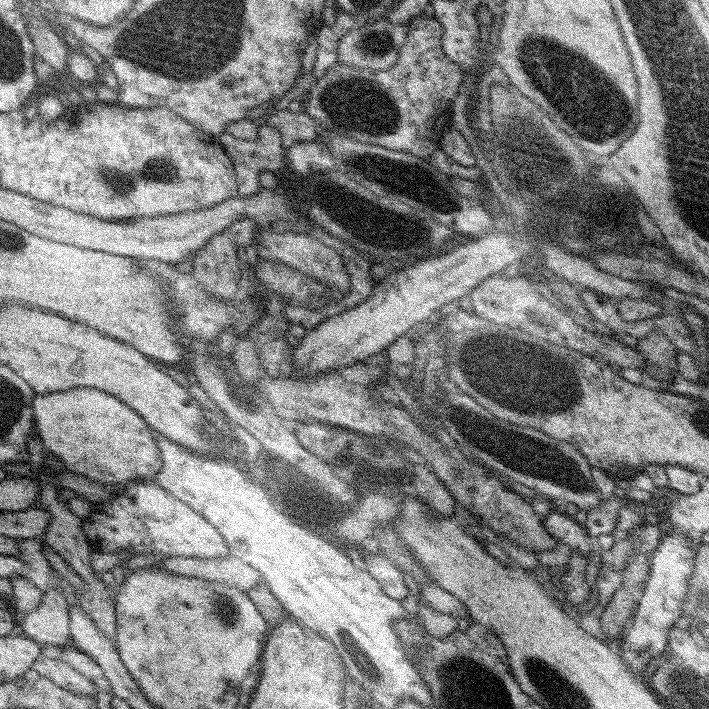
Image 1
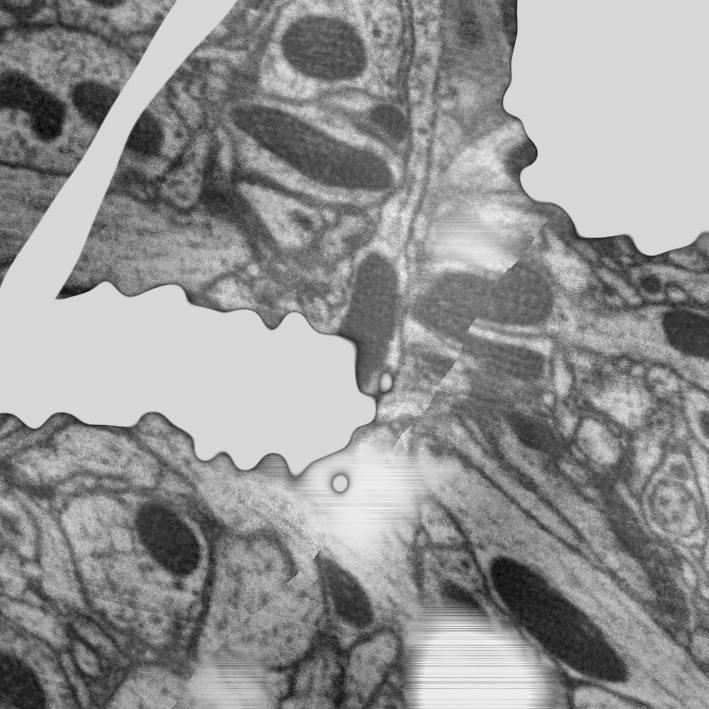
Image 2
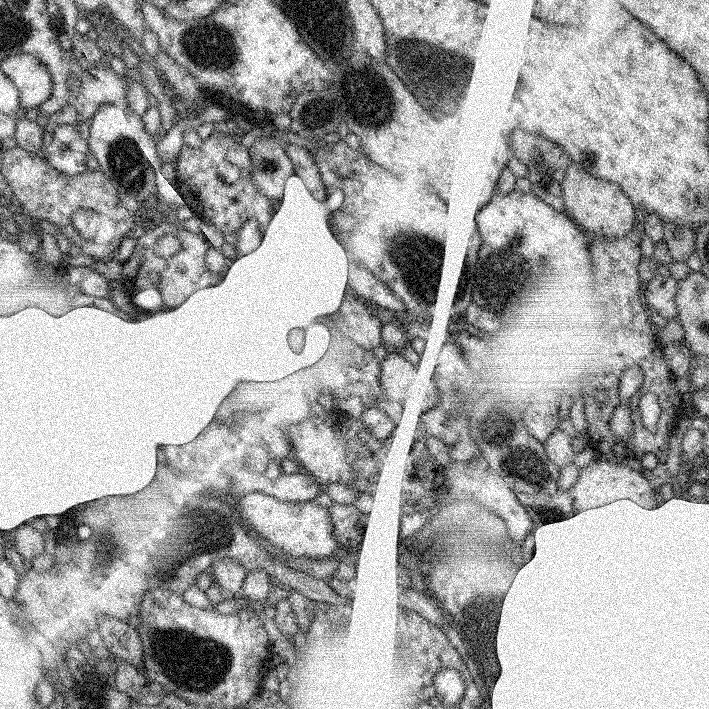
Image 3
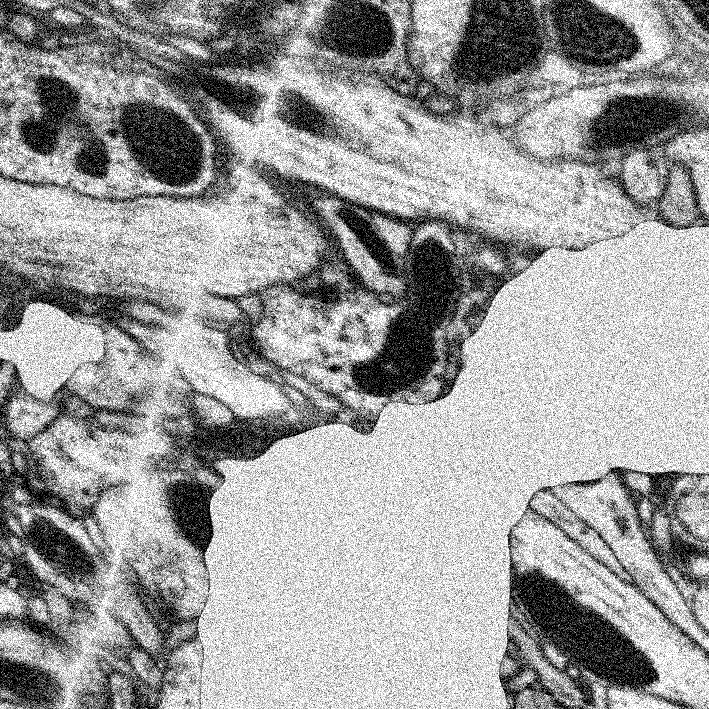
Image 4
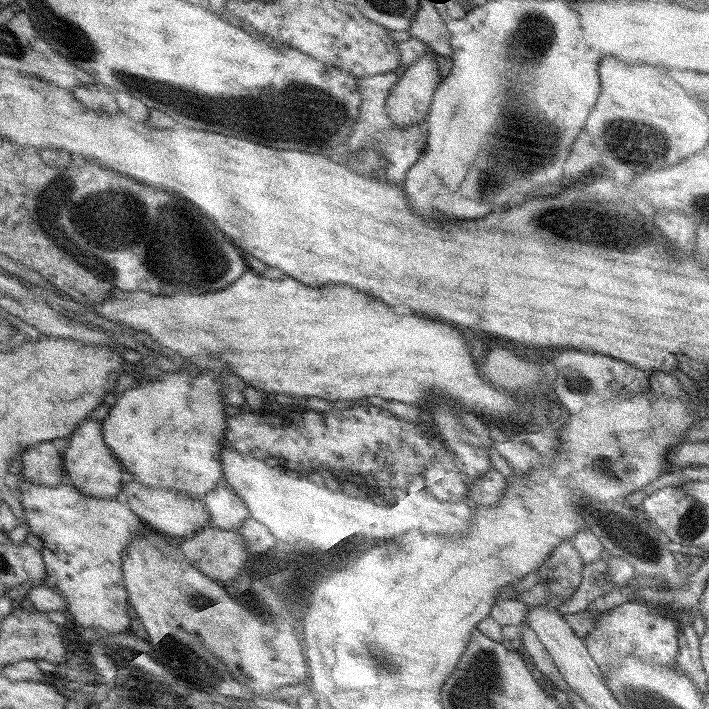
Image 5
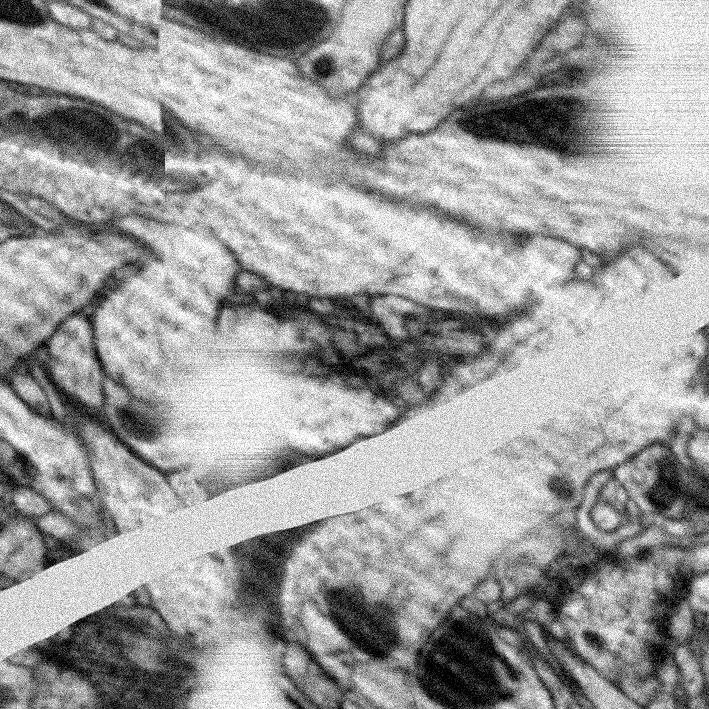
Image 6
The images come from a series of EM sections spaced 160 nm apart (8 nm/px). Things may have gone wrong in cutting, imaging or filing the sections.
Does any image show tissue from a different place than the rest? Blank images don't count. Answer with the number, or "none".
3

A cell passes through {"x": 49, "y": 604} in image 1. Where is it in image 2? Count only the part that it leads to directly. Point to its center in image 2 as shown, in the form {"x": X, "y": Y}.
{"x": 5, "y": 567}

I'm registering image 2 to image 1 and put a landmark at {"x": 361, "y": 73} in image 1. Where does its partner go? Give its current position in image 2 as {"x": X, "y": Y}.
{"x": 324, "y": 16}

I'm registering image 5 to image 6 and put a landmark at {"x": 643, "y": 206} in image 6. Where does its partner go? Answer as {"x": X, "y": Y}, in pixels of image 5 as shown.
{"x": 677, "y": 311}

